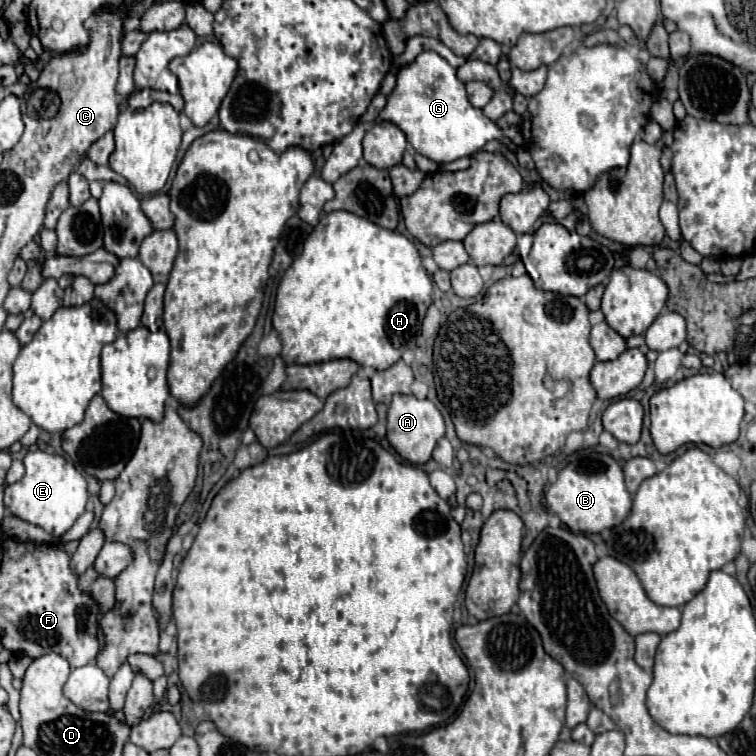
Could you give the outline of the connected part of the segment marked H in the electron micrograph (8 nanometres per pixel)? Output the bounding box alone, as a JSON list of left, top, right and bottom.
[273,211,433,371]

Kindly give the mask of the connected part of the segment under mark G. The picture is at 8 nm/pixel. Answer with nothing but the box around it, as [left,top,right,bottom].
[381,51,525,165]

